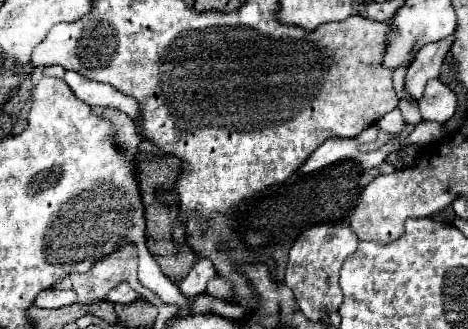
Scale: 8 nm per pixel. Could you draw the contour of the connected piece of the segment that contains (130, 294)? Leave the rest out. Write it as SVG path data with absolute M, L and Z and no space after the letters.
M119 284L117 288L113 288L109 292L107 300L113 302L113 304L131 304L131 302L139 300L139 294L129 284Z

